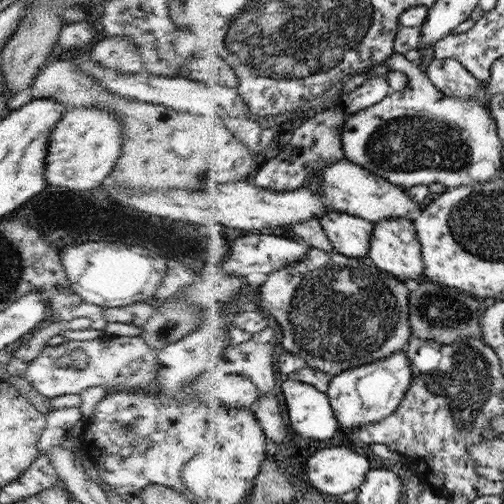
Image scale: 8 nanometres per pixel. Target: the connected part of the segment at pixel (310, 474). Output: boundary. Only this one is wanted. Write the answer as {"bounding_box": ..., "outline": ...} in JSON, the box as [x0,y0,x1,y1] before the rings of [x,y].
{"bounding_box":[307,446,372,498],"outline":[[[327,446],[308,458],[307,482],[324,496],[340,498],[367,482],[372,462],[355,450],[344,446]]]}

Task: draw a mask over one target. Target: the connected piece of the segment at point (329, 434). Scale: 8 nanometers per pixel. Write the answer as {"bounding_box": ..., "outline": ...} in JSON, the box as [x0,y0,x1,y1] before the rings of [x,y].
{"bounding_box":[284,380,342,442],"outline":[[[287,380],[284,396],[291,420],[290,428],[303,438],[329,442],[342,429],[331,397],[312,384]]]}

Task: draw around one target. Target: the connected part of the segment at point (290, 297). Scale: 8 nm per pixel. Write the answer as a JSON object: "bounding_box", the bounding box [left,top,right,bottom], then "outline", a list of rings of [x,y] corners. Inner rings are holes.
{"bounding_box":[256,248,414,376],"outline":[[[312,248],[310,254],[306,254],[306,258],[302,258],[298,262],[294,262],[292,266],[276,270],[269,275],[267,281],[261,285],[262,294],[259,296],[260,300],[256,304],[256,307],[265,311],[273,319],[274,324],[281,329],[283,336],[282,344],[286,352],[302,356],[308,362],[309,367],[336,376],[352,368],[366,366],[378,360],[383,360],[388,356],[392,357],[396,352],[402,352],[408,348],[408,344],[411,342],[414,333],[412,318],[410,316],[410,288],[408,286],[410,286],[410,283],[396,277],[392,273],[388,274],[388,272],[378,268],[369,259],[349,257],[338,250],[336,252],[328,252],[324,249]]]}

